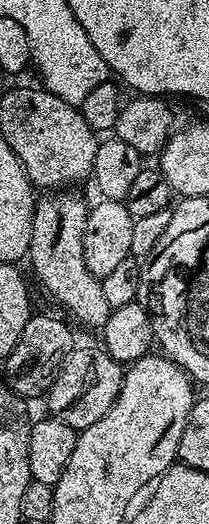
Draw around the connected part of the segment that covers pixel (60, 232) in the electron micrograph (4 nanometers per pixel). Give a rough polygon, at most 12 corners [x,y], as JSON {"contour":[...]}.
{"contour":[[74,190],[38,200],[29,260],[83,327],[113,308],[85,265],[89,210]]}

